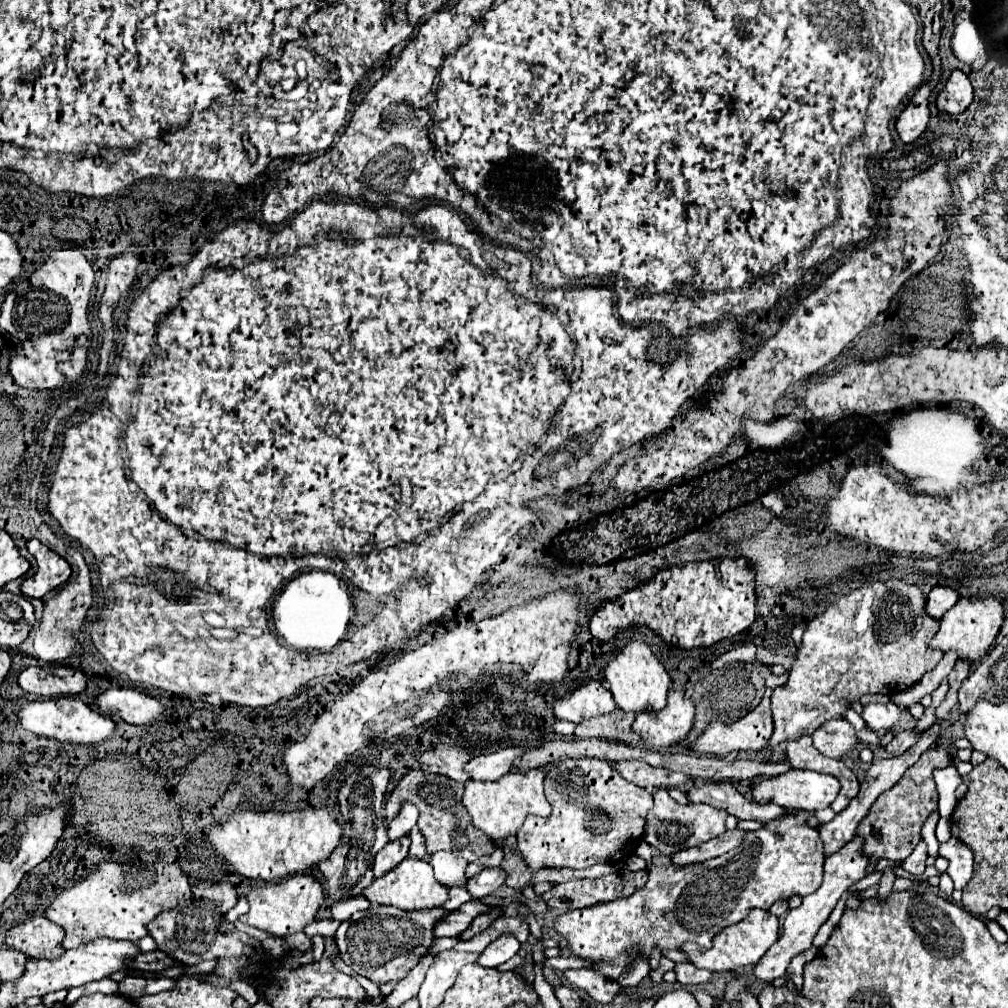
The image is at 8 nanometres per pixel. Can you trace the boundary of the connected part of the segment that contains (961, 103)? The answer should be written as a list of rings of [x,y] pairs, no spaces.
[[[952,71],[948,83],[936,97],[936,107],[942,113],[962,113],[972,103],[972,85],[962,71]]]

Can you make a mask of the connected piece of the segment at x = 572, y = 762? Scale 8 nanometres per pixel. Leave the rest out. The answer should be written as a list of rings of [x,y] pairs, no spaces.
[[[590,757],[568,759],[562,765],[548,771],[544,779],[544,793],[548,803],[552,805],[552,813],[546,819],[528,817],[516,835],[518,853],[522,855],[522,859],[526,861],[532,873],[544,867],[586,869],[596,863],[610,863],[616,855],[622,855],[622,857],[632,855],[634,849],[640,845],[646,813],[650,811],[650,805],[652,805],[652,795],[646,789],[636,787],[628,783],[626,779],[618,777],[618,773],[610,769],[608,761],[590,759]]]

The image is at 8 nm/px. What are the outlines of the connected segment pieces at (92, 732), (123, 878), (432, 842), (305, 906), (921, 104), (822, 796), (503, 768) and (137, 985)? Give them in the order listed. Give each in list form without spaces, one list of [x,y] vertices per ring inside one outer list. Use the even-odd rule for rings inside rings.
[[[52,697],[26,703],[18,711],[18,721],[26,731],[32,731],[42,737],[52,737],[62,743],[98,743],[108,739],[116,727],[110,717],[96,713],[86,703],[74,697]]]
[[[106,861],[88,873],[86,879],[62,889],[44,911],[44,917],[66,931],[62,941],[64,949],[78,947],[98,937],[138,941],[148,935],[146,925],[150,919],[166,909],[172,909],[178,899],[190,897],[190,883],[178,863],[154,861],[132,865]]]
[[[412,769],[404,775],[404,779],[390,793],[390,797],[384,805],[386,821],[390,821],[398,813],[398,807],[402,805],[402,801],[410,801],[420,809],[418,827],[426,839],[428,853],[450,851],[456,857],[464,857],[466,861],[474,861],[482,855],[490,855],[494,851],[494,845],[482,831],[478,831],[472,825],[470,815],[462,805],[462,795],[464,795],[462,783],[450,781],[448,777],[442,777],[442,775],[426,775],[420,769]]]
[[[304,873],[304,875],[286,877],[284,881],[278,881],[278,883],[254,887],[248,893],[248,901],[250,901],[250,911],[240,921],[250,927],[268,931],[276,937],[284,937],[288,933],[302,931],[308,923],[314,921],[316,911],[324,903],[324,887],[316,877]]]
[[[930,77],[924,85],[920,85],[918,91],[912,95],[910,103],[906,105],[906,109],[898,115],[896,131],[898,131],[898,135],[904,143],[916,141],[926,131],[926,125],[928,125],[928,119],[930,119],[928,95],[936,87],[936,83],[938,83],[938,79]]]
[[[792,769],[784,775],[776,775],[770,779],[764,779],[752,787],[752,797],[756,803],[776,803],[786,809],[802,809],[802,811],[818,811],[826,809],[838,795],[840,783],[832,775],[822,775],[814,771],[802,771],[802,769]]]
[[[504,747],[488,755],[478,755],[474,757],[468,765],[466,771],[474,781],[494,781],[514,769],[514,763],[522,757],[520,747]]]
[[[126,977],[124,981],[118,983],[120,985],[120,993],[130,997],[130,999],[138,999],[140,995],[144,995],[144,985],[146,979],[144,977]]]

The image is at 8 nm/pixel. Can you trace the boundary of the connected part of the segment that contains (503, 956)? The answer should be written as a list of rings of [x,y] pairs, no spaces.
[[[500,935],[496,941],[492,941],[484,949],[484,953],[480,955],[480,959],[476,963],[482,967],[498,967],[504,961],[508,961],[510,957],[514,957],[518,947],[520,947],[520,943],[514,935]]]

